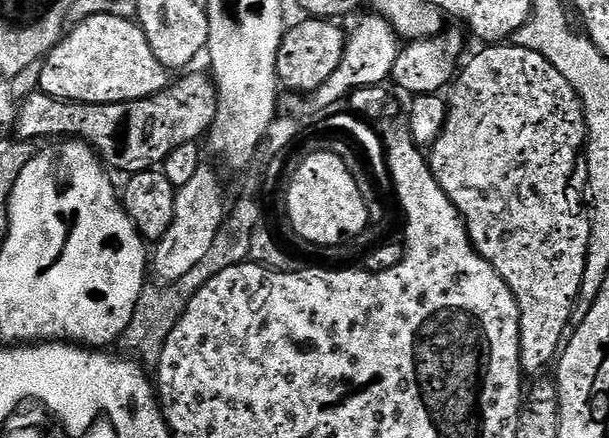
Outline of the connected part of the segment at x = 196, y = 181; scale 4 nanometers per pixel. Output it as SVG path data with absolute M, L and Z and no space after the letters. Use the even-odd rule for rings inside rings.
M200 171L188 179L188 183L177 186L176 211L172 215L172 227L152 249L152 273L159 282L167 283L188 274L196 263L200 263L208 251L212 250L213 241L223 228L228 216L228 201L222 198L222 181L214 173Z

